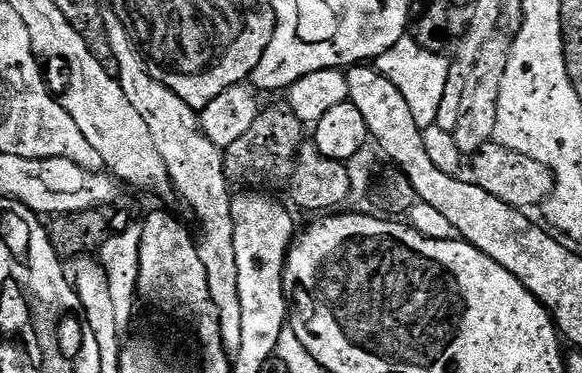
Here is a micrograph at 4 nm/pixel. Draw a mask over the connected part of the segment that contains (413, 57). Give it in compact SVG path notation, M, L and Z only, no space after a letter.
M406 35L384 55L376 58L375 67L402 93L418 130L422 131L435 125L438 107L450 84L449 61L444 54L426 49L416 38Z

